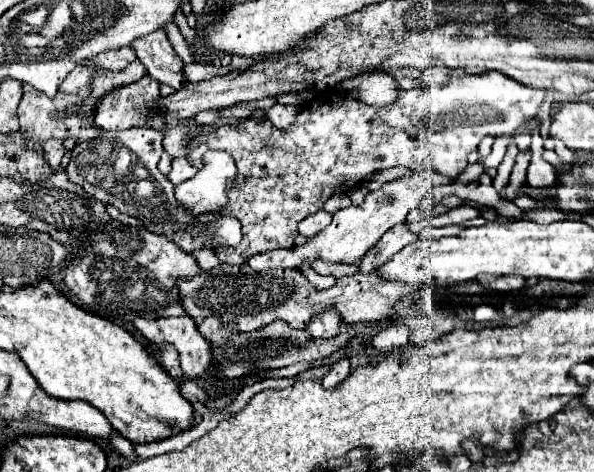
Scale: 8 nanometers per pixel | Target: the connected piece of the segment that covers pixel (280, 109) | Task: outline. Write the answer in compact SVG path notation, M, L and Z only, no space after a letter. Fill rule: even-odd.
M278 103L266 113L266 117L273 122L274 126L283 129L295 121L299 110L298 106Z

